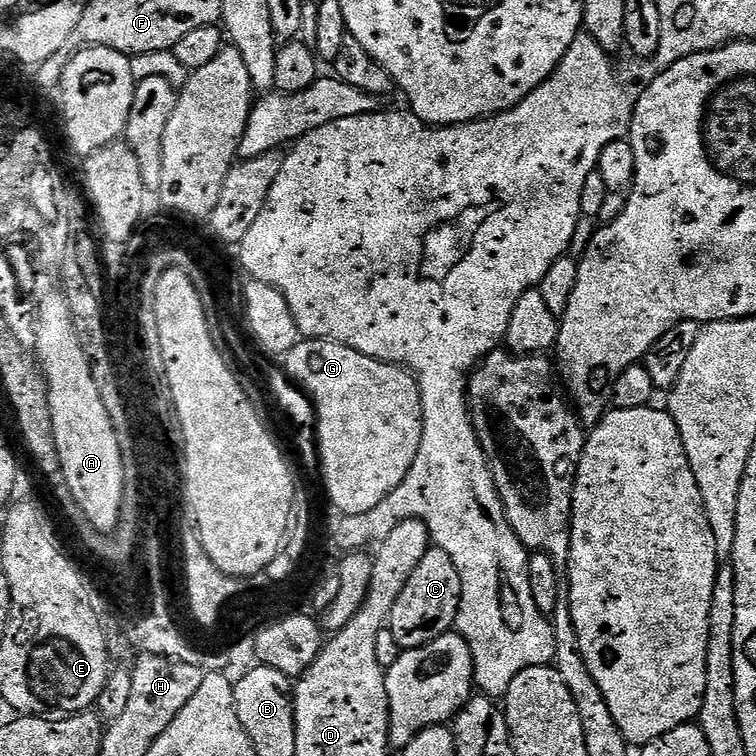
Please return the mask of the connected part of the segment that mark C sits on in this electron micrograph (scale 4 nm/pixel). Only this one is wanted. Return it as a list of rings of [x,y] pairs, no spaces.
[[[435,546],[429,548],[426,558],[418,562],[418,570],[410,574],[410,582],[406,582],[402,594],[398,594],[398,602],[392,607],[390,627],[401,650],[421,648],[445,632],[453,631],[463,599],[464,587],[454,558],[450,558],[446,550]]]

